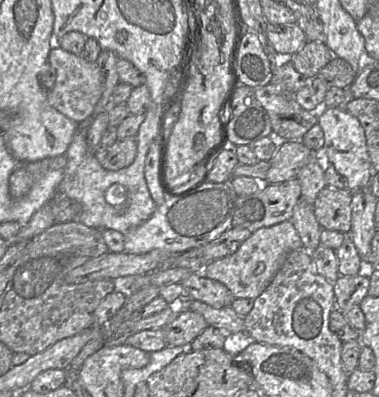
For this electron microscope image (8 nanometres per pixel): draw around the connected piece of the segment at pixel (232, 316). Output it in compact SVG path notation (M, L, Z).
M192 300L184 308L201 314L209 326L220 329L226 335L245 331L244 317L239 316L230 306L214 308Z

